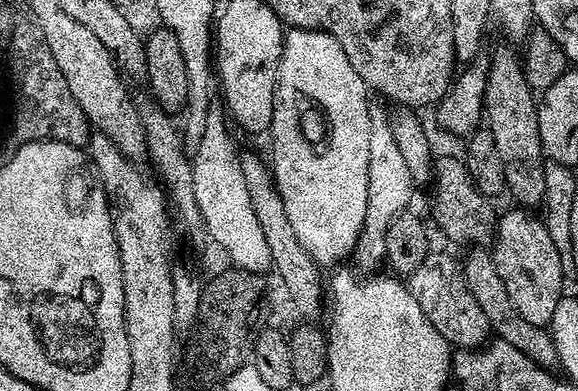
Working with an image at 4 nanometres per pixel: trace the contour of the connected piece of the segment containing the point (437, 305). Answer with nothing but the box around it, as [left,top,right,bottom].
[409,251,491,350]

